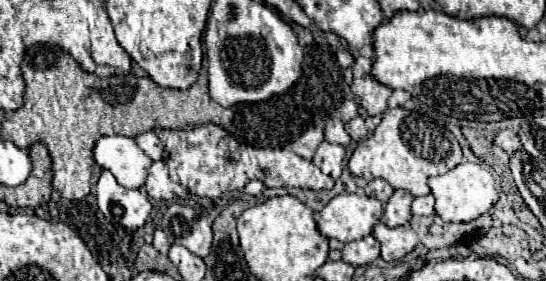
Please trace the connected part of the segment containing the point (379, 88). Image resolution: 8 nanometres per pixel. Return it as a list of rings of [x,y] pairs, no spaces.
[[[364,56],[356,58],[352,66],[352,72],[354,72],[352,92],[356,100],[366,108],[366,112],[370,116],[376,116],[386,112],[388,108],[386,102],[392,96],[392,90],[372,76],[372,64],[374,64],[372,58],[364,58]]]

